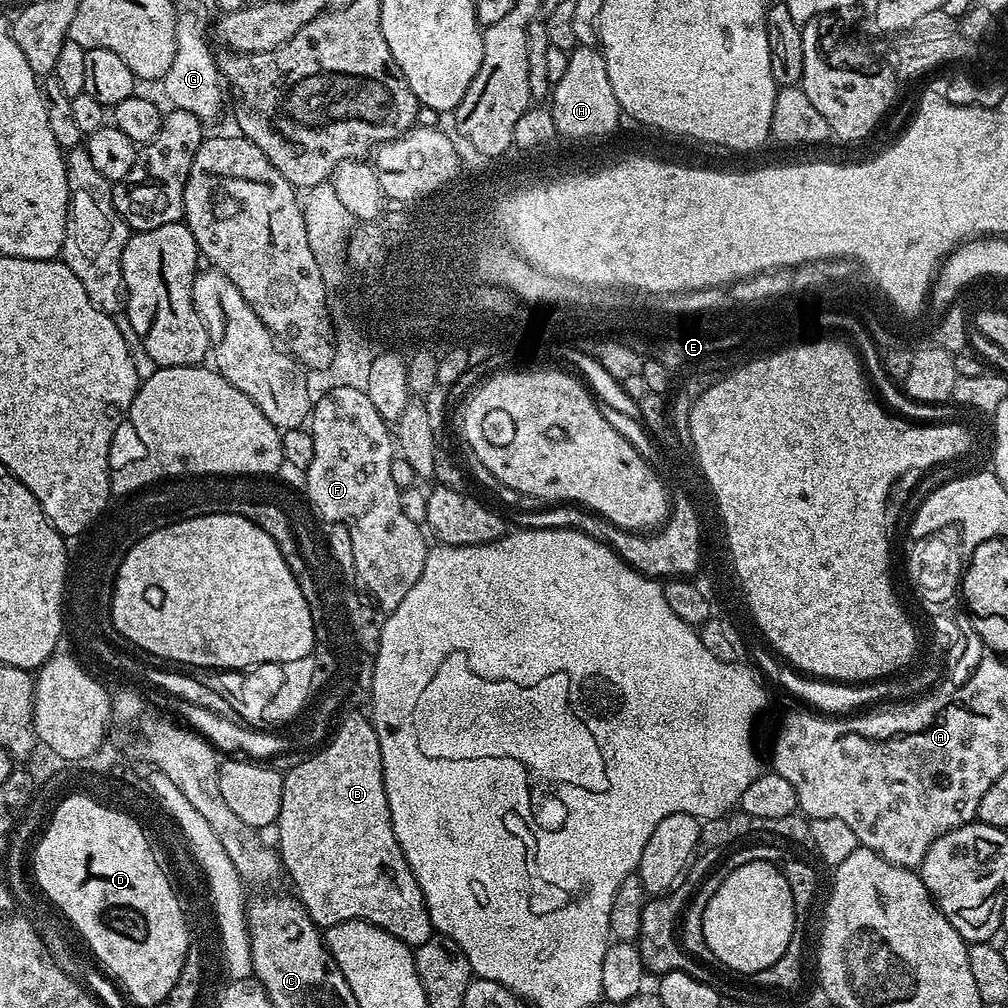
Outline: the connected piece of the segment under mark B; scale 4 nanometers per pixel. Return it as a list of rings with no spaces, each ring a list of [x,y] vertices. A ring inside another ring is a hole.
[[[348,712],[339,721],[339,724],[340,729],[337,730],[336,728],[331,733],[330,739],[323,747],[306,755],[308,757],[305,760],[298,761],[289,772],[285,771],[283,773],[282,806],[280,807],[280,813],[274,825],[274,831],[280,835],[278,851],[283,871],[286,873],[286,876],[292,879],[292,884],[296,887],[294,889],[295,895],[298,897],[300,903],[304,905],[304,909],[310,914],[310,918],[316,923],[317,928],[323,930],[334,926],[338,922],[365,920],[374,926],[378,926],[382,930],[386,930],[390,934],[394,934],[394,938],[398,938],[406,945],[419,946],[419,944],[426,942],[434,934],[434,929],[430,922],[426,898],[422,894],[422,886],[418,886],[418,878],[414,878],[414,874],[402,854],[402,846],[398,846],[398,838],[394,838],[392,819],[390,818],[390,806],[388,805],[386,790],[384,789],[383,756],[382,750],[378,746],[378,734],[375,733],[372,722],[366,722],[360,712]]]

